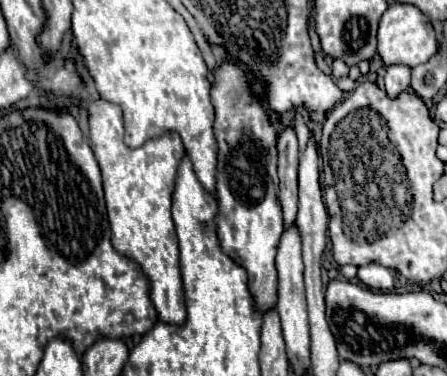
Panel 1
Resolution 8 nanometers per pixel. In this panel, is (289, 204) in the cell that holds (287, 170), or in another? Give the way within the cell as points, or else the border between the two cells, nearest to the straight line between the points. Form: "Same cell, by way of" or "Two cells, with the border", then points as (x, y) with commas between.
Same cell, by way of (292, 187)

